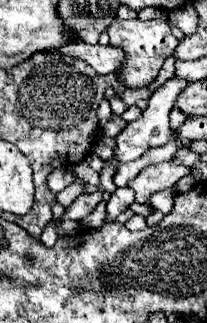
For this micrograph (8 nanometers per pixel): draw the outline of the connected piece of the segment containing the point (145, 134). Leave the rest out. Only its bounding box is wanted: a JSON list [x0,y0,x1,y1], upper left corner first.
[100,76,188,194]

